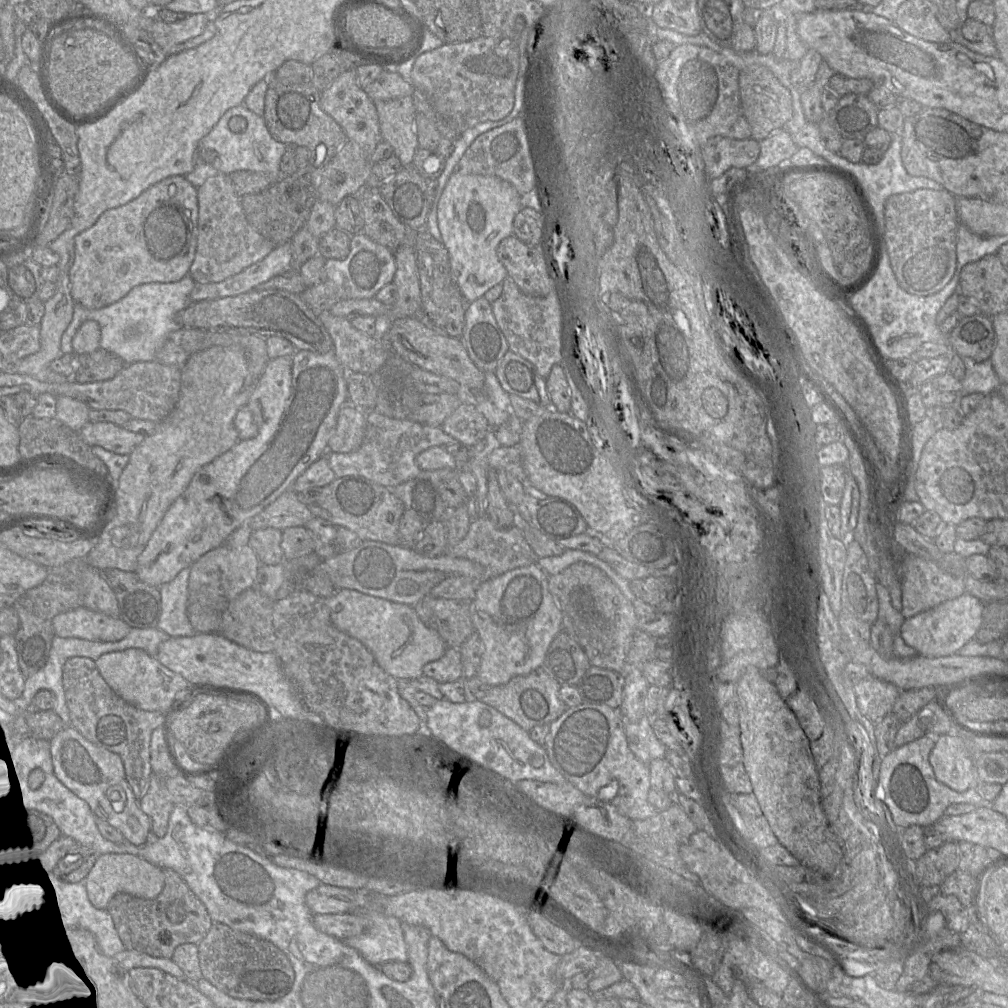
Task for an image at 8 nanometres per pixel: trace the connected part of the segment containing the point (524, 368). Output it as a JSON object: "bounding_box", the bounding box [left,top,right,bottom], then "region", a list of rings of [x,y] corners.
{"bounding_box":[494,350,553,409],"region":[[[508,350],[499,361],[494,374],[508,394],[532,400],[542,409],[553,409],[546,379],[537,373],[532,363],[520,355]]]}

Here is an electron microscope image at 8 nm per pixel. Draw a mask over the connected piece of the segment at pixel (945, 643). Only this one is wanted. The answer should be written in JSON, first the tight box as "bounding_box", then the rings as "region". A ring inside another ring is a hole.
{"bounding_box":[899,592,984,658],"region":[[[966,592],[958,598],[905,619],[899,635],[919,655],[930,658],[954,655],[976,637],[982,623],[984,607],[984,602]]]}

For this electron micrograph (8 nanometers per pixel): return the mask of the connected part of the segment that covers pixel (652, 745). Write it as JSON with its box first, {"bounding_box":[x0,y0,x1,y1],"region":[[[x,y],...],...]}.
{"bounding_box":[624,716,667,764],"region":[[[644,716],[637,722],[626,722],[624,718],[624,730],[630,750],[641,762],[649,764],[655,759],[665,758],[667,749],[657,739],[651,726],[651,717]]]}

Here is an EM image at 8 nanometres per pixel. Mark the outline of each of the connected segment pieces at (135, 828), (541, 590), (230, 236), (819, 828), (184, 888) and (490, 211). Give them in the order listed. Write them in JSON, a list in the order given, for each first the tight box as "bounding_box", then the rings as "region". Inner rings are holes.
[{"bounding_box":[49,726,159,846],"region":[[[66,726],[57,733],[49,741],[49,744],[53,763],[53,773],[72,793],[87,803],[91,812],[96,817],[116,828],[126,841],[135,846],[143,846],[147,841],[159,839],[151,832],[150,818],[140,809],[138,800],[127,782],[121,758],[117,754],[89,742],[72,726]]]},{"bounding_box":[471,564,562,687],"region":[[[532,564],[496,575],[476,589],[471,601],[471,619],[474,632],[482,641],[482,655],[476,677],[489,687],[503,685],[513,677],[540,668],[551,642],[562,631],[562,612],[549,591],[548,576],[537,564]]]},{"bounding_box":[189,173,277,282],"region":[[[219,173],[206,179],[197,188],[197,199],[197,246],[194,260],[189,269],[189,274],[196,282],[221,282],[259,262],[277,247],[249,224],[243,211],[242,197],[236,193],[229,174]]]},{"bounding_box":[736,669,842,874],"region":[[[748,669],[736,682],[736,705],[739,715],[740,742],[743,763],[753,793],[770,829],[778,842],[793,855],[800,864],[822,874],[832,874],[841,868],[842,840],[832,832],[822,808],[821,788],[810,740],[802,730],[795,714],[769,682],[760,669]]]},{"bounding_box":[106,868,212,958],"region":[[[162,868],[165,877],[160,894],[154,899],[142,899],[124,893],[115,894],[106,911],[124,947],[152,957],[171,958],[175,948],[183,943],[200,943],[212,926],[205,906],[172,869]]]},{"bounding_box":[437,172,524,302],"region":[[[453,172],[437,207],[441,242],[448,251],[453,278],[467,302],[484,294],[508,277],[497,256],[499,243],[513,235],[513,221],[524,207],[524,197],[509,182],[496,176]]]}]

